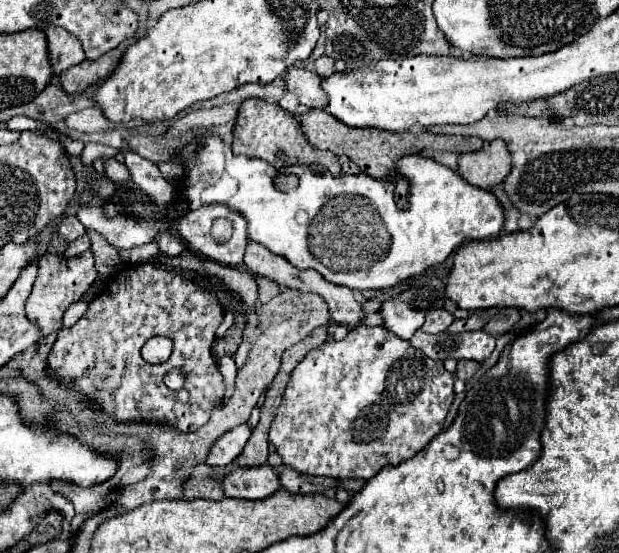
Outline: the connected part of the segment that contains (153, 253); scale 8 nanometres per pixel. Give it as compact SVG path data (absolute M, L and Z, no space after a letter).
M152 242L128 250L118 250L118 253L125 263L135 264L149 260L155 261L159 251L157 243Z

